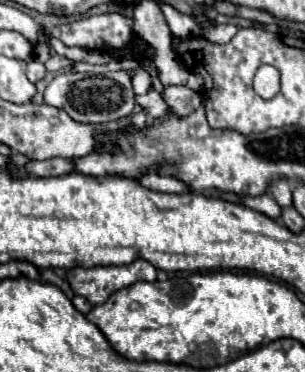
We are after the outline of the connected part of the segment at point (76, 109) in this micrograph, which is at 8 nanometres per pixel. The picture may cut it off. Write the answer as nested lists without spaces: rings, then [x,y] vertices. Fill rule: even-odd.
[[[108,71],[102,75],[96,73],[60,73],[56,75],[44,91],[44,103],[64,109],[78,123],[106,125],[110,121],[122,119],[134,109],[134,89],[130,75],[126,71]]]

